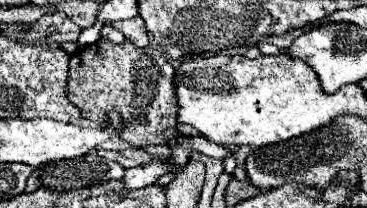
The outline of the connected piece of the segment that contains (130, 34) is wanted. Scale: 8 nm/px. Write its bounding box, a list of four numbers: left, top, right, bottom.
[113,16,149,48]

